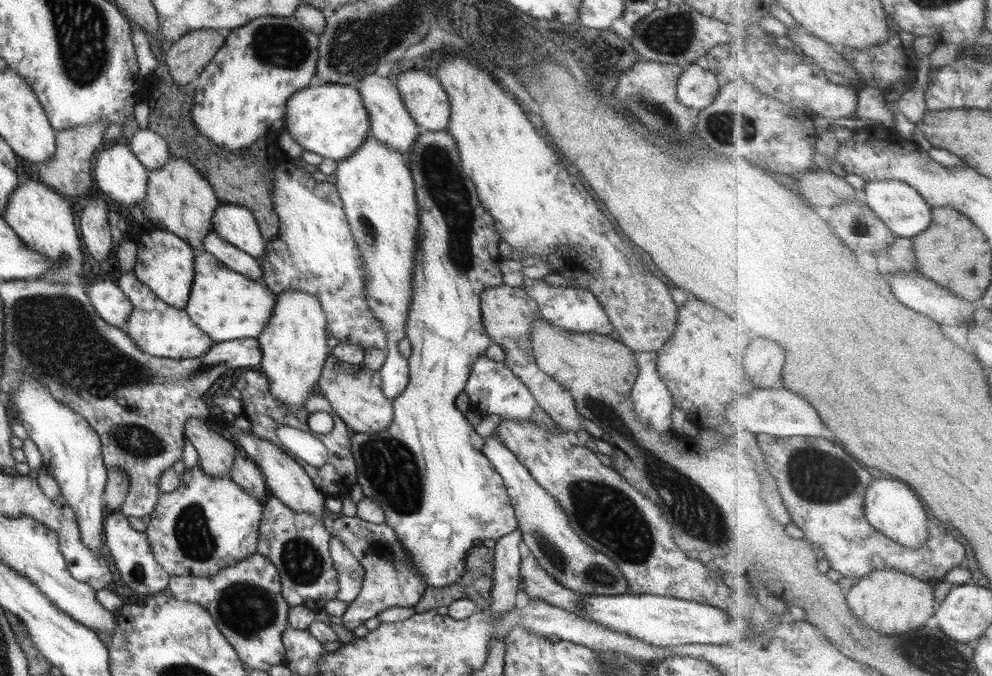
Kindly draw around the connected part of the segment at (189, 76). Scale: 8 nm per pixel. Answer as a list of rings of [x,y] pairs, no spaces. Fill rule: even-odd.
[[[192,29],[165,48],[164,61],[177,85],[193,84],[226,40],[225,32]]]

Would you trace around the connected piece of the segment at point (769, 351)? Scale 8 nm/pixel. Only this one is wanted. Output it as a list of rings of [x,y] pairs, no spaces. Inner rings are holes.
[[[758,338],[752,342],[750,354],[746,358],[746,368],[750,370],[750,376],[760,384],[760,388],[781,386],[783,382],[780,382],[780,378],[784,366],[786,366],[786,350],[778,342],[766,338]]]

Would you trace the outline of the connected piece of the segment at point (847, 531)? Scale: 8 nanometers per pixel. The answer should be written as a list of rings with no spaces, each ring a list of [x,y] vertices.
[[[764,433],[758,435],[758,440],[792,513],[792,523],[806,531],[804,539],[824,550],[832,568],[844,577],[861,580],[877,570],[896,569],[935,585],[968,560],[968,546],[944,530],[944,524],[933,527],[930,541],[918,549],[906,547],[876,529],[866,512],[866,498],[873,486],[874,474],[852,453],[848,454],[844,446],[832,442],[834,438],[780,438]]]

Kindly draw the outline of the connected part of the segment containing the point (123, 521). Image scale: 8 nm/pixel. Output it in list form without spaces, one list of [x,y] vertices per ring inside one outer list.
[[[118,511],[108,516],[108,518],[104,520],[103,536],[106,538],[106,548],[108,548],[110,556],[112,556],[112,560],[116,562],[116,568],[118,568],[118,572],[120,572],[123,584],[135,590],[140,597],[167,590],[171,574],[168,574],[166,570],[156,562],[152,554],[148,536],[146,536],[144,532],[134,530],[134,527],[130,526],[130,522],[128,522],[128,518],[125,514]]]

